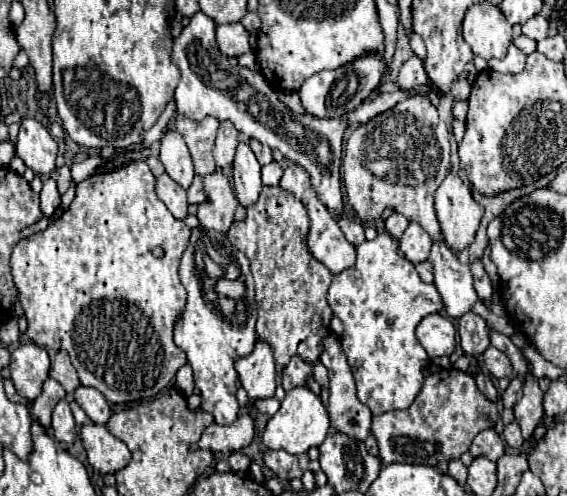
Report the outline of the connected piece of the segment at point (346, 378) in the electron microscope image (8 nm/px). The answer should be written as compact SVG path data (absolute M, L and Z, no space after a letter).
M331 332L327 336L327 342L323 342L323 354L319 356L319 362L327 368L329 380L331 380L331 386L329 386L329 404L327 404L331 426L335 430L351 436L351 438L365 440L371 434L371 410L363 402L359 402L359 398L355 394L353 374L351 374L351 368L347 364L347 358L345 358L345 354L341 350L341 342L339 342L337 334Z

